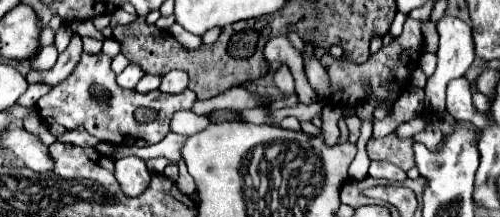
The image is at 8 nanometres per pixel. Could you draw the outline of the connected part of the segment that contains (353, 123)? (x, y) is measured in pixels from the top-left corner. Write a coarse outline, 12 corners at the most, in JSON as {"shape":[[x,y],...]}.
{"shape":[[357,115],[345,117],[349,141],[357,143],[361,119]]}

